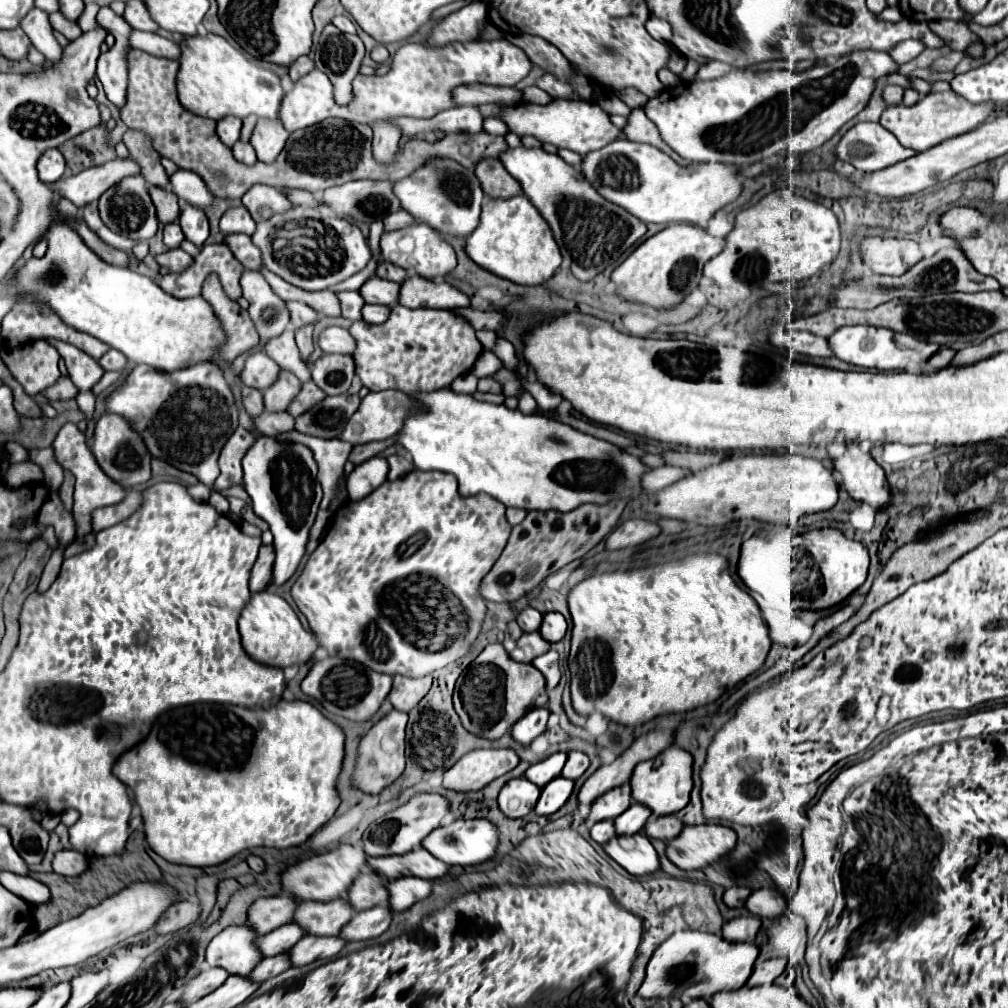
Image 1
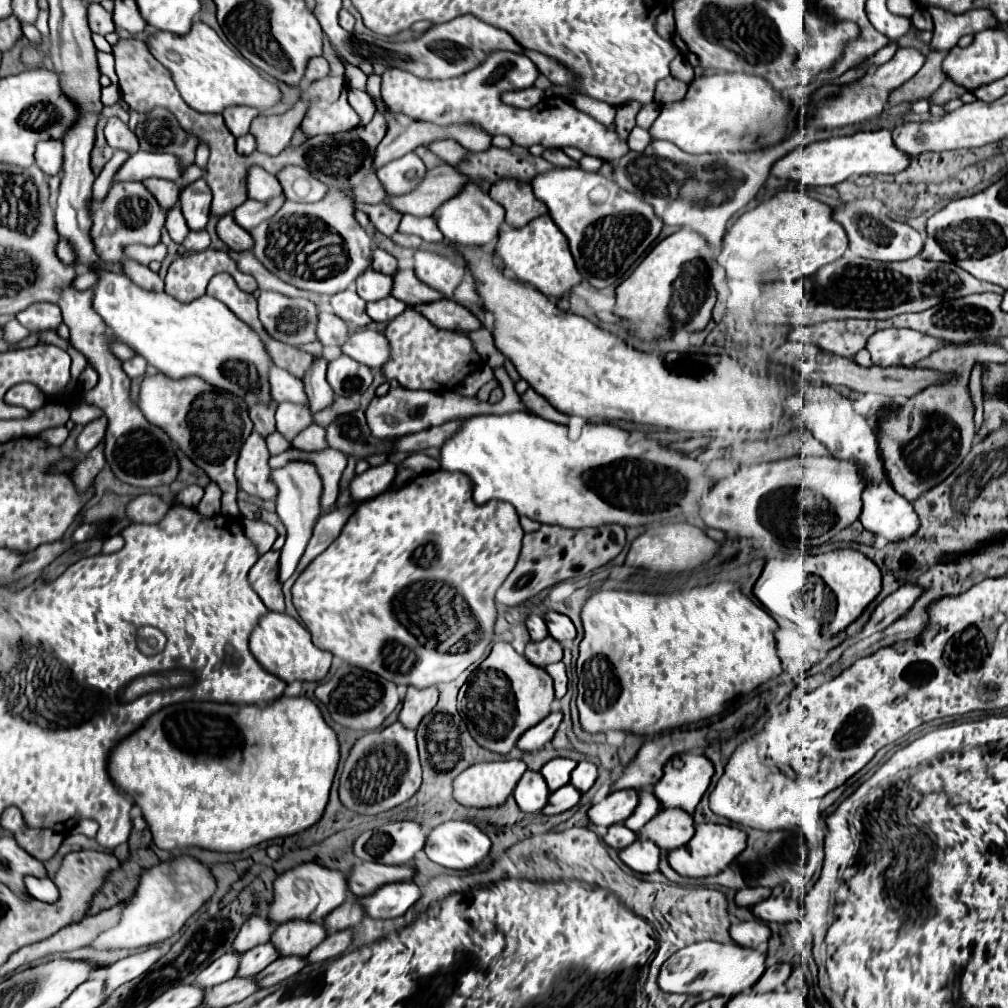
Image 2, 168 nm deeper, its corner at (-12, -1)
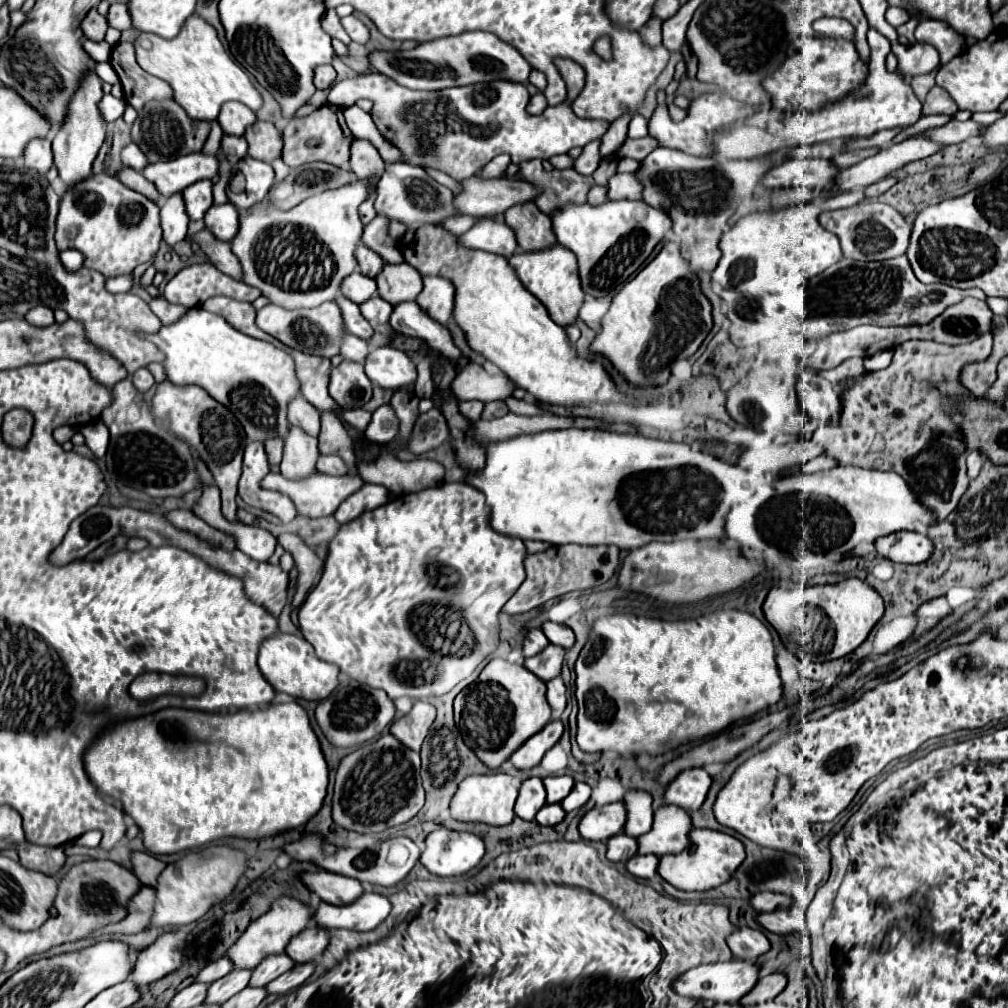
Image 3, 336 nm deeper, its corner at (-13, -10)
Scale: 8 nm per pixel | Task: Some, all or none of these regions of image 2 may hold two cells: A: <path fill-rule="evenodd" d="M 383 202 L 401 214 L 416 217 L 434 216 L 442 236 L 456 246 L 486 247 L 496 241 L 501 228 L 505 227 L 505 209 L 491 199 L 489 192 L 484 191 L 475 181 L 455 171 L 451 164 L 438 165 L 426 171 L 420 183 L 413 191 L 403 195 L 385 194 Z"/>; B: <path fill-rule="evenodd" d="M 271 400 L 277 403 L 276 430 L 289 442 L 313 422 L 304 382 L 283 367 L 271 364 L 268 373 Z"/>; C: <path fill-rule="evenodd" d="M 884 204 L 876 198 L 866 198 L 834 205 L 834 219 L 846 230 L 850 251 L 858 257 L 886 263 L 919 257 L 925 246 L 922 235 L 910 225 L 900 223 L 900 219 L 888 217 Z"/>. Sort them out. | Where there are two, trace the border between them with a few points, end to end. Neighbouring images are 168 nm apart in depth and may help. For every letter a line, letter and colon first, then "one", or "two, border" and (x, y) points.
A: two, border (469, 181), (456, 194), (444, 200), (433, 211), (433, 215)
B: two, border (306, 403), (283, 400), (277, 404)
C: one

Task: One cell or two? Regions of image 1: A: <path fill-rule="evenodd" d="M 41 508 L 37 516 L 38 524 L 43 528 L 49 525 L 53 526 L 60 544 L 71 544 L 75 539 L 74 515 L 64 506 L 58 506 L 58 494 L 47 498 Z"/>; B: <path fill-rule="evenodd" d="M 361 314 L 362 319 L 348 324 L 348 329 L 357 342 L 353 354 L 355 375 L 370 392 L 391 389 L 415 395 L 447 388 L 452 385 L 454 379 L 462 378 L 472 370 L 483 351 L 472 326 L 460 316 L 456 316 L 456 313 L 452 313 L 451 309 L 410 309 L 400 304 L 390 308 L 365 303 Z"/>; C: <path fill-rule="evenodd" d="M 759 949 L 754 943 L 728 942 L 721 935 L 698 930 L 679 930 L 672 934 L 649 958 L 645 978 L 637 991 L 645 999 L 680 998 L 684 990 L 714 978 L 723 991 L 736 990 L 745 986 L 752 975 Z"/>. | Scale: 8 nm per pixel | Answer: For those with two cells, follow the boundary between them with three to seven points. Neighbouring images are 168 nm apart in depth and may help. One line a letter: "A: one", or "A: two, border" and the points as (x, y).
A: one
B: two, border (391, 308), (388, 317), (380, 323), (370, 323), (362, 319)
C: one

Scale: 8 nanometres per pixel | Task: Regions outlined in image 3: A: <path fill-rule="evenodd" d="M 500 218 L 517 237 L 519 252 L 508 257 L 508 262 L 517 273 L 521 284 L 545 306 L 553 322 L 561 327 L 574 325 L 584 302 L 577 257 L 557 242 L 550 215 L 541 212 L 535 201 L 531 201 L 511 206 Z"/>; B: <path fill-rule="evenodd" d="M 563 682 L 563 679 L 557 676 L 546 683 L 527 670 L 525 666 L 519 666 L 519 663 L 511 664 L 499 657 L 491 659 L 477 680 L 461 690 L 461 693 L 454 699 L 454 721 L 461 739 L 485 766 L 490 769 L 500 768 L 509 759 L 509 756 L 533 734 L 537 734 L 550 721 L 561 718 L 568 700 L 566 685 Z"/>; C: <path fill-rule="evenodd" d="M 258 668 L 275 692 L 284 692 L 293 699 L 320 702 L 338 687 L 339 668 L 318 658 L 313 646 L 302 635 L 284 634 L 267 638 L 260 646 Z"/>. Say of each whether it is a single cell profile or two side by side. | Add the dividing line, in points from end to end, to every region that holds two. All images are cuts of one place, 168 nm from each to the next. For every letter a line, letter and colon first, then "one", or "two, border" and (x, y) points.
A: two, border (558, 243), (538, 251), (519, 252)
B: two, border (546, 683), (545, 696), (551, 709), (550, 720)
C: one

